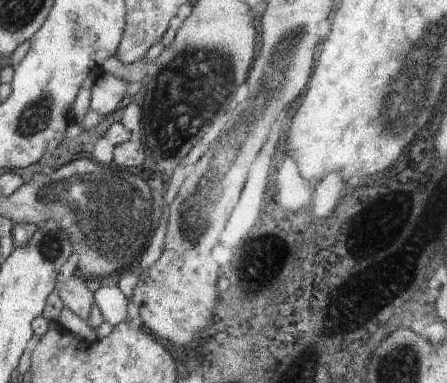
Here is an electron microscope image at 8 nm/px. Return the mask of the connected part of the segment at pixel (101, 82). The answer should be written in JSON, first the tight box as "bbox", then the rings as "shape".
{"bbox":[89,73,127,116],"shape":[[[101,73],[89,84],[90,109],[100,116],[109,116],[118,109],[119,102],[123,99],[127,82]]]}

